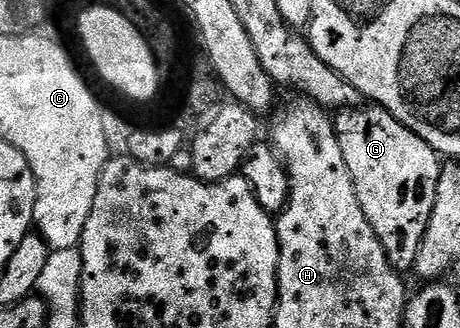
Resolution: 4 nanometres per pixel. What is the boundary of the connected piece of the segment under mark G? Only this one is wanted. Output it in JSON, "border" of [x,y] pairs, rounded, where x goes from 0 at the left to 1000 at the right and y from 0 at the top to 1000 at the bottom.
{"border":[[[796,332],[741,338],[726,360],[726,399],[739,427],[739,454],[748,460],[757,524],[765,524],[774,610],[783,610],[783,634],[791,634],[791,659],[800,659],[800,683],[809,683],[809,707],[817,707],[859,823],[891,829],[904,805],[917,723],[930,695],[939,634],[948,622],[948,573],[957,561],[963,497],[957,491],[954,470],[920,421],[904,415],[904,402],[896,402],[878,378],[870,378],[870,366],[861,366],[841,335]]]}

